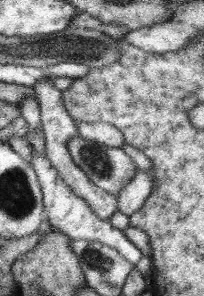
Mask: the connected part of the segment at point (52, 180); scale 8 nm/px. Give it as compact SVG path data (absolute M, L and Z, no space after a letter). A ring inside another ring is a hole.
M38 153L34 156L34 162L31 167L37 175L38 183L41 186L43 194L43 213L45 223L51 225L71 239L98 241L100 244L115 248L128 262L133 265L142 260L143 252L126 238L122 230L112 226L109 219L98 217L90 208L83 198L76 196L74 191L62 181L55 168L50 165L46 158L42 158Z

